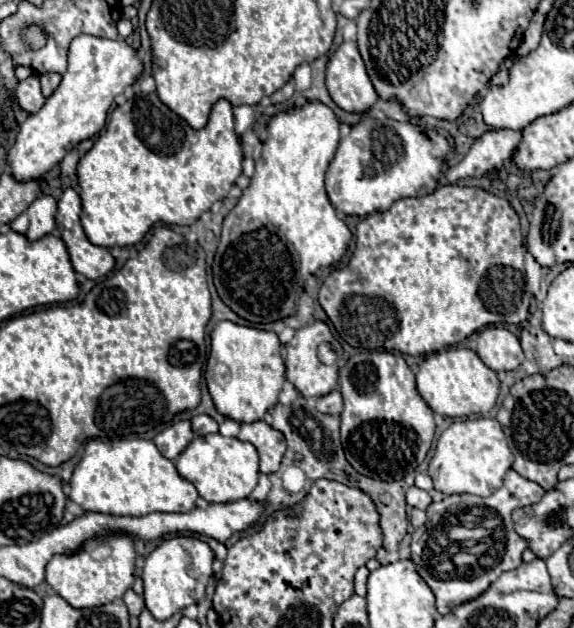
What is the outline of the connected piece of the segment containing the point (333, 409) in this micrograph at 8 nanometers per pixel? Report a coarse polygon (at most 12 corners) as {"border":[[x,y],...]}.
{"border":[[339,391],[317,399],[317,411],[339,415],[343,399]]}

